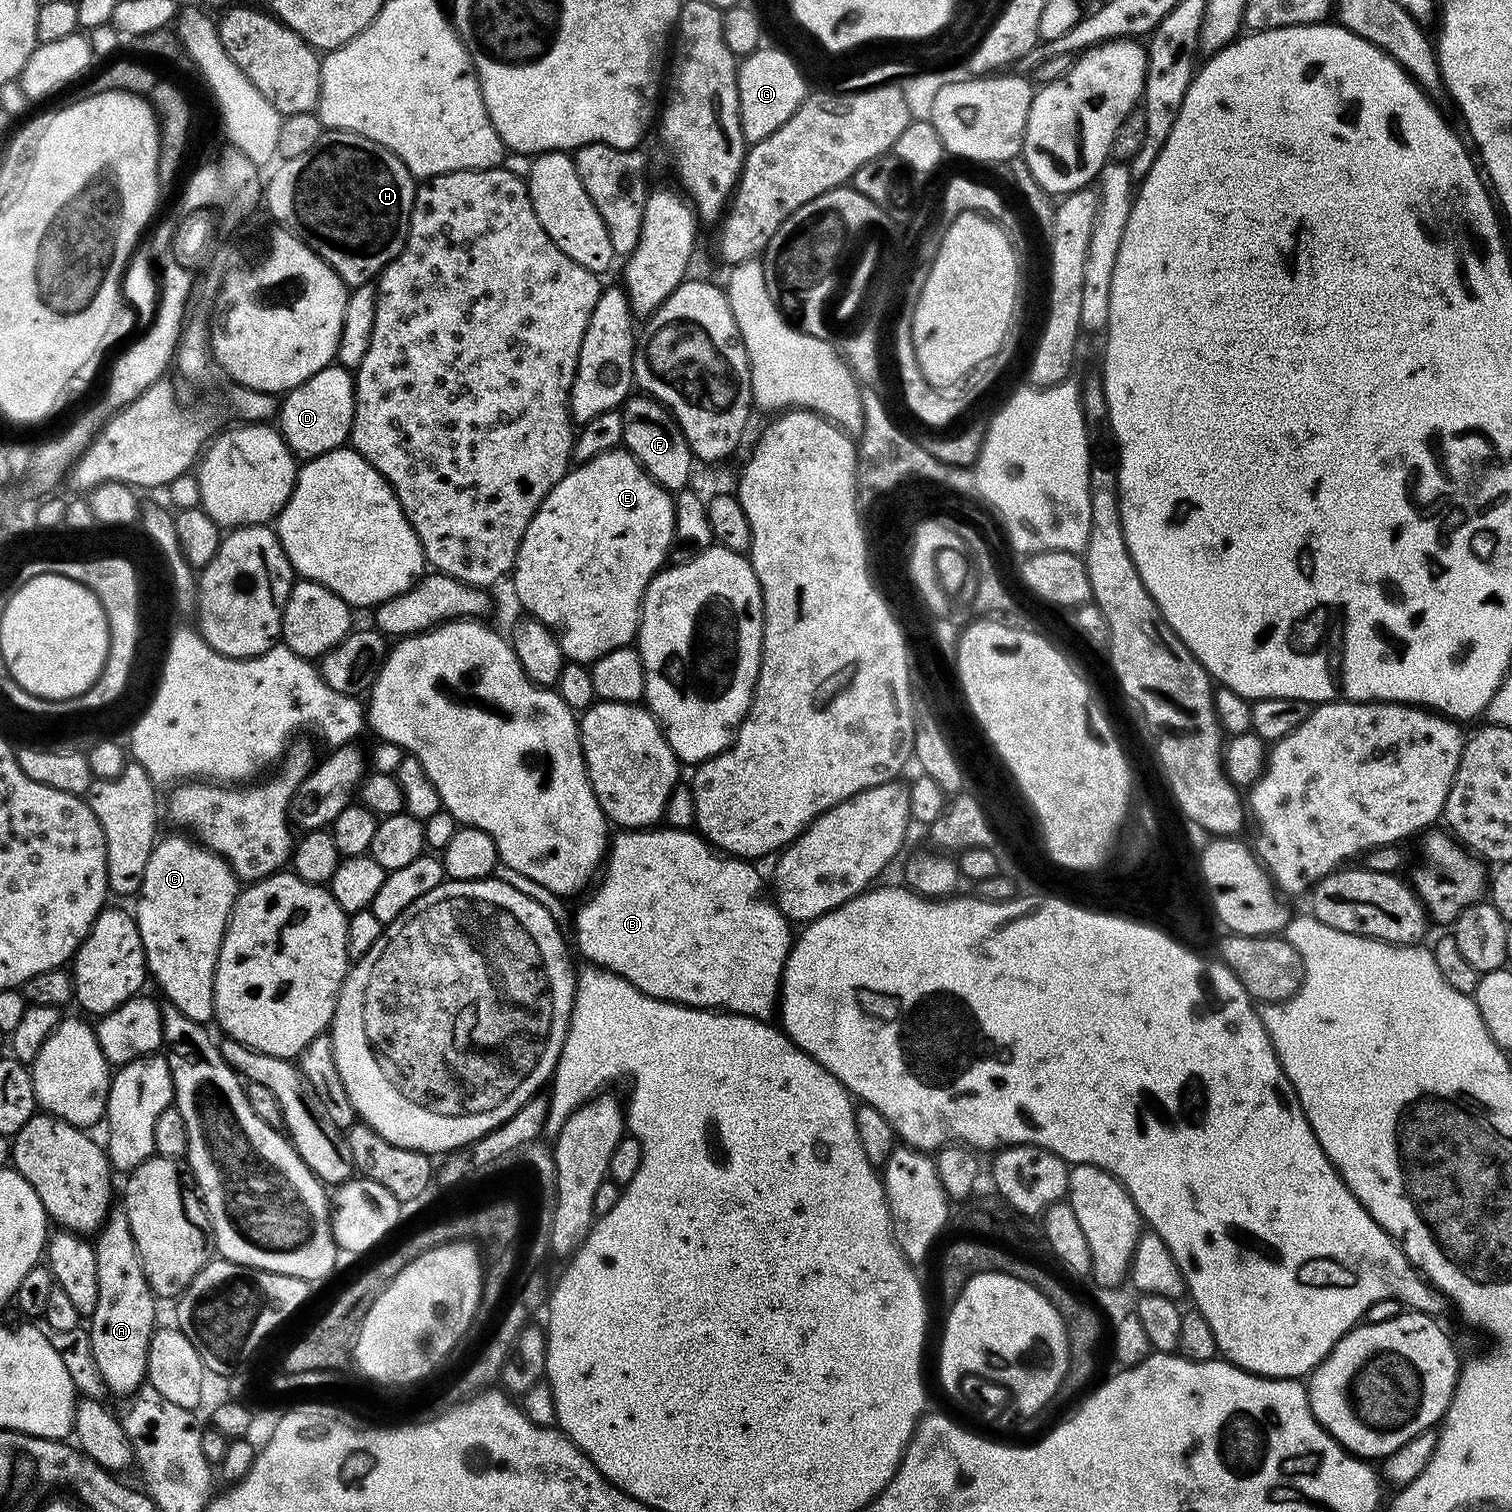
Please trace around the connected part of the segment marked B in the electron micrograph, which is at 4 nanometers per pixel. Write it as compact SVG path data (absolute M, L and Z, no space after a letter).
M653 826L617 831L611 837L598 883L574 908L576 944L589 965L618 974L655 1000L771 1021L778 1012L780 982L794 932L770 895L766 876L752 864L721 852L696 830Z

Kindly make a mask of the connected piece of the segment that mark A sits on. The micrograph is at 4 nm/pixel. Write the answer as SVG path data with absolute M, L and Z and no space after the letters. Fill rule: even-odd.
M123 1210L108 1213L100 1231L95 1233L94 1247L98 1262L98 1306L94 1306L94 1314L90 1318L92 1326L87 1329L90 1346L105 1389L128 1398L145 1383L148 1374L148 1347L158 1327L158 1297L146 1282L134 1234L130 1234Z

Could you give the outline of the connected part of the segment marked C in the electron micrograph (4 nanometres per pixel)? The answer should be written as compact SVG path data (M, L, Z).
M161 835L159 839L157 839L154 847L152 847L150 862L146 862L146 874L142 878L142 886L138 893L138 899L135 901L137 904L136 908L134 907L134 915L136 917L138 930L142 934L142 946L144 947L146 958L148 959L148 971L151 979L156 979L157 986L164 991L165 997L163 999L167 1001L167 1003L173 1004L178 1010L182 1010L182 1014L186 1014L186 1018L190 1018L199 1024L207 1025L216 1014L214 1010L214 974L216 973L216 963L218 962L218 954L222 946L224 931L228 925L228 919L230 918L232 907L238 895L238 881L228 861L222 859L218 853L212 852L210 849L204 847L199 840L193 838L191 835L176 835L180 836Z

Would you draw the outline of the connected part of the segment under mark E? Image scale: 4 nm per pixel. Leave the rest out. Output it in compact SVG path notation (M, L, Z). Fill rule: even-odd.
M623 447L612 449L606 454L598 454L598 458L587 460L585 464L576 464L556 485L546 494L546 498L538 506L530 526L526 526L526 534L518 546L516 564L510 573L512 588L516 591L516 596L520 599L520 604L525 609L527 615L542 621L544 625L558 638L558 646L562 646L565 657L569 661L577 664L591 665L593 660L602 658L610 654L610 650L629 647L637 639L638 625L640 623L640 606L644 603L644 591L648 583L653 580L657 572L665 567L664 559L668 556L668 551L674 545L674 506L672 501L673 493L667 492L640 463L632 457Z

